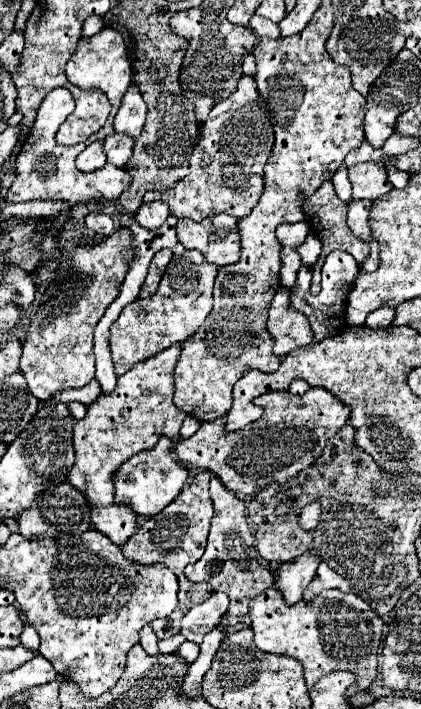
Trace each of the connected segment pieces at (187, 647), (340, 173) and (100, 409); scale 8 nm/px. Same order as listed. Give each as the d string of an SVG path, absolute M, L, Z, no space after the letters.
M185 642L185 644L183 644L175 654L181 656L181 658L185 660L185 664L193 664L195 658L199 656L199 646L193 644L193 642Z
M345 164L337 170L337 174L331 178L331 182L333 182L333 186L335 186L337 196L339 196L341 200L349 202L349 200L351 200L351 184L349 184L349 178L347 178L347 166L345 166Z
M177 344L153 358L147 358L145 362L135 364L129 372L117 378L115 390L101 394L93 404L89 404L85 418L77 420L73 426L75 464L67 482L87 498L93 528L107 534L117 546L123 546L129 536L133 536L139 516L127 504L117 504L113 500L113 472L117 472L117 468L125 464L129 456L135 456L141 450L151 450L159 436L177 440L185 420L185 414L181 414L171 400L173 368L179 352L181 346Z

